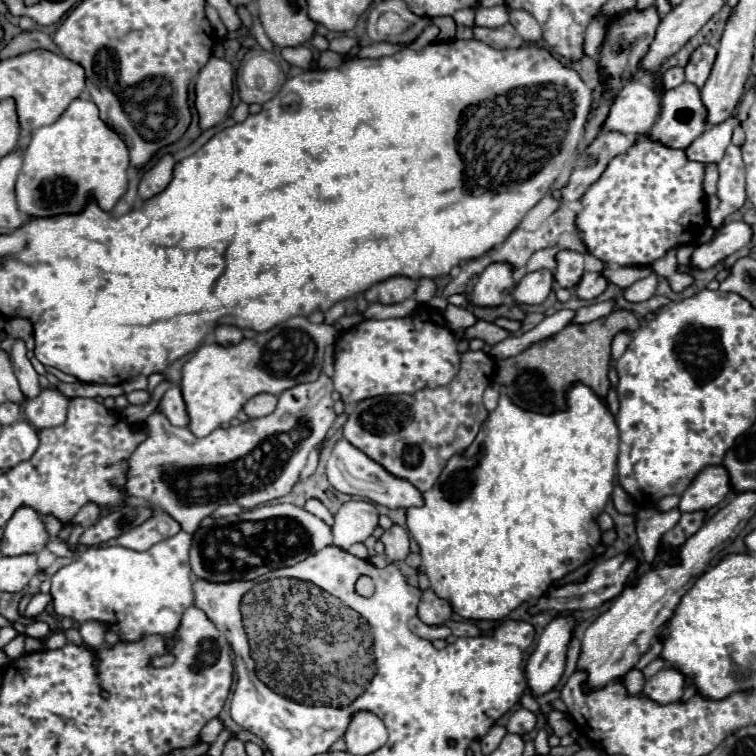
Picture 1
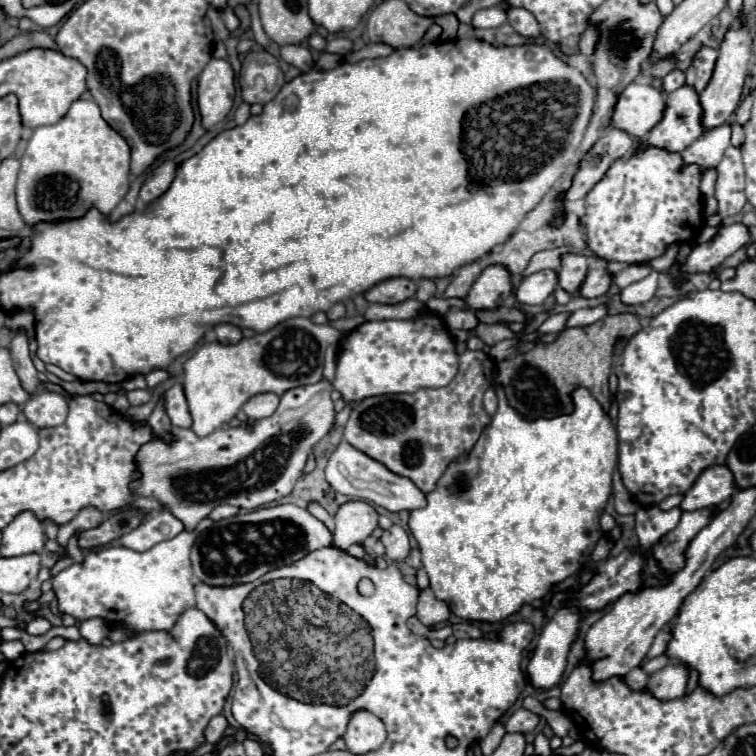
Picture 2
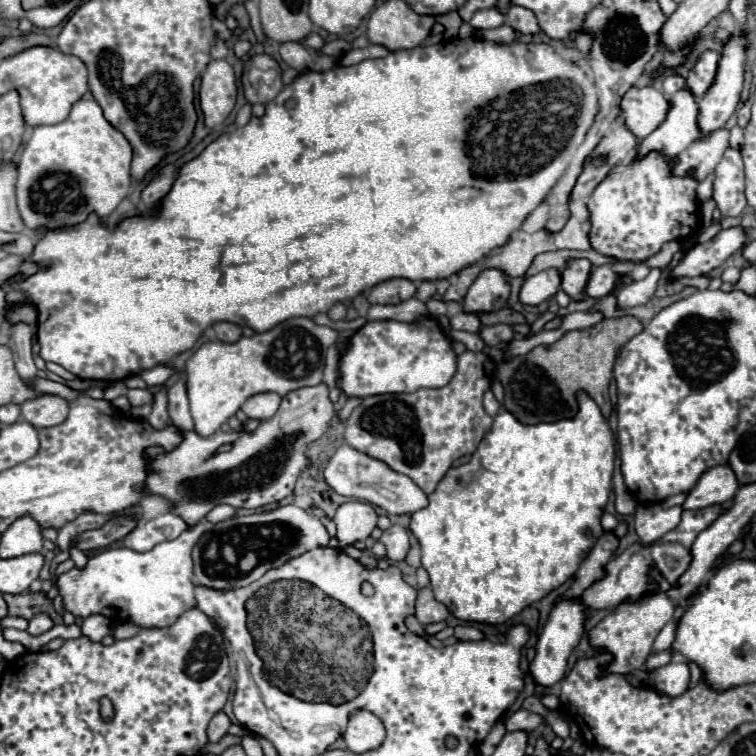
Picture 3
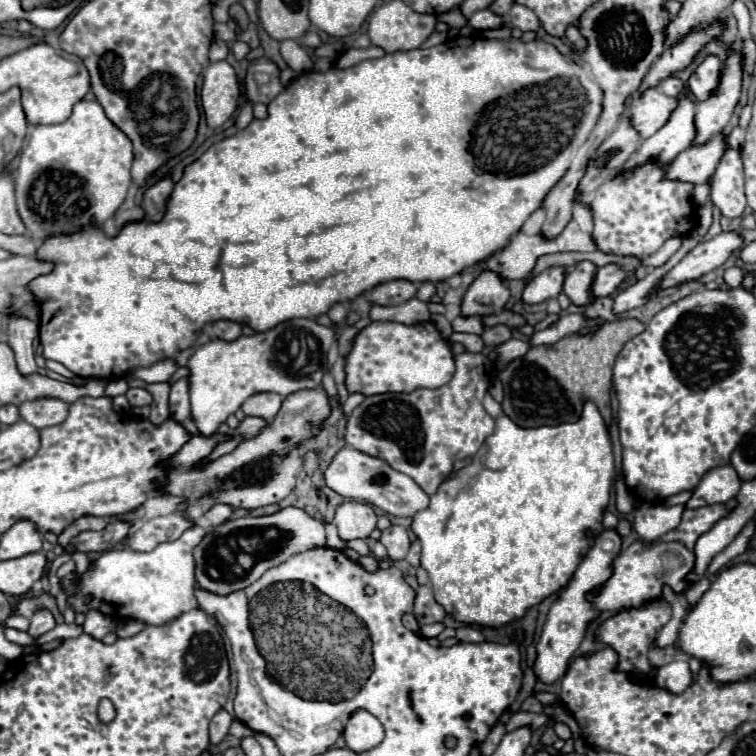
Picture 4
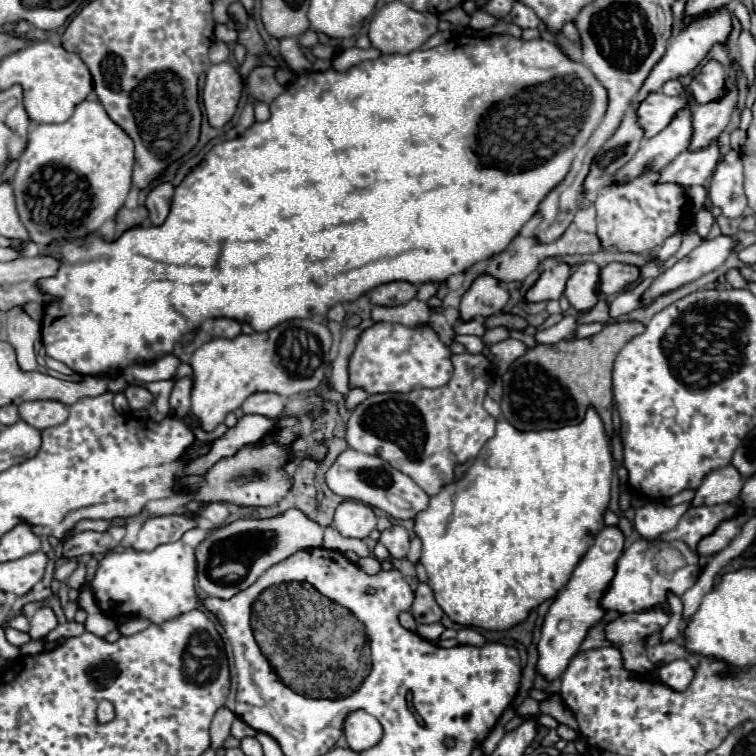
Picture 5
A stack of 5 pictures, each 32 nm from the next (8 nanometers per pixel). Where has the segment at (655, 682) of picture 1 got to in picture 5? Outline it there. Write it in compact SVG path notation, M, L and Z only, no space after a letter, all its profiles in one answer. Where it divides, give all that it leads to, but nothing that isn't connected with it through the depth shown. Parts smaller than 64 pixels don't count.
M674 660L674 662L658 668L656 678L662 684L668 684L670 688L684 690L692 682L692 678L694 678L694 668L686 660Z

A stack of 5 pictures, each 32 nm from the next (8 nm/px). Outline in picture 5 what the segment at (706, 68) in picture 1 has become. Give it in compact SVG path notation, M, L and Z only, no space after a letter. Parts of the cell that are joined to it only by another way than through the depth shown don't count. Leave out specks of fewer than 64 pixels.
M708 62L700 76L694 78L692 82L692 96L696 98L698 104L710 104L710 102L718 102L722 96L726 96L726 80L728 74L722 68L722 64L718 62Z

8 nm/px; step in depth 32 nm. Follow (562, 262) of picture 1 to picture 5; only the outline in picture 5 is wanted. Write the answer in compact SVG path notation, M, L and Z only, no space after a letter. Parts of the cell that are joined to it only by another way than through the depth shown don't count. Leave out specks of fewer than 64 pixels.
M584 262L574 268L564 296L570 306L580 314L590 312L598 304L598 286L600 286L600 266L594 262Z

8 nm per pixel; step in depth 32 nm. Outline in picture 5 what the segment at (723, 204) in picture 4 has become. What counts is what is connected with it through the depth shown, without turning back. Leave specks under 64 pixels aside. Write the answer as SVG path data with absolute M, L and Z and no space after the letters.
M730 150L722 162L718 162L710 184L708 196L714 206L722 208L722 214L728 218L738 218L746 210L746 196L744 196L744 174L742 174L742 160L740 154Z

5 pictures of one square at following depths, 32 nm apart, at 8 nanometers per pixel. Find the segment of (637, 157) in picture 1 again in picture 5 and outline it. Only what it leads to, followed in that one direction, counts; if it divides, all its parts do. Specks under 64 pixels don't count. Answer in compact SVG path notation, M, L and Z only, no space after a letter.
M646 172L624 186L604 186L596 198L598 238L604 248L618 248L620 252L642 252L662 244L670 234L684 228L686 192L676 184L656 184L658 174Z

